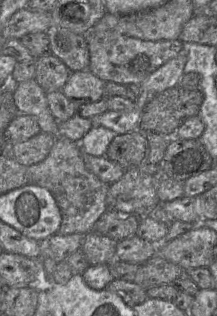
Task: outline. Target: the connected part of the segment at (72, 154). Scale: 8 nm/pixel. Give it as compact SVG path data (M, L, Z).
M56 136L44 160L27 167L27 183L47 189L54 197L62 218L57 232L59 235L92 232L97 220L108 209L109 184L86 168L79 143L62 136Z

